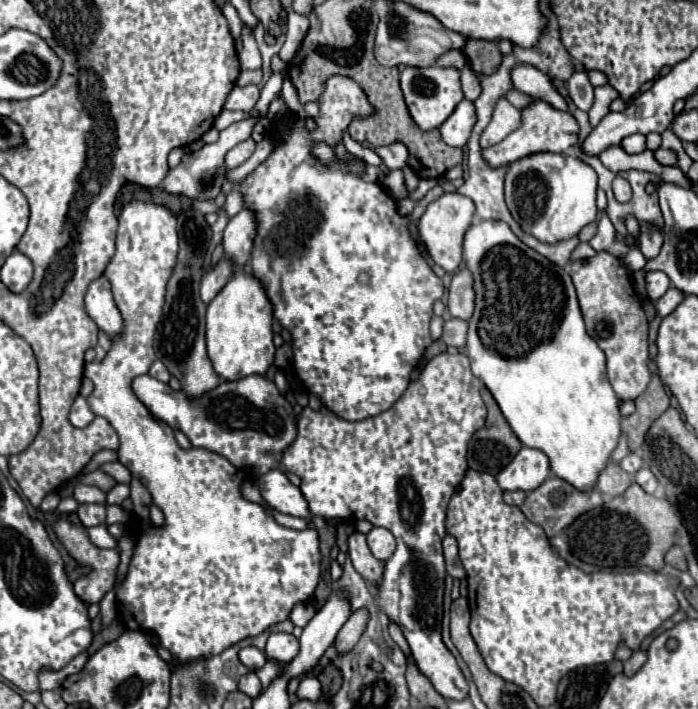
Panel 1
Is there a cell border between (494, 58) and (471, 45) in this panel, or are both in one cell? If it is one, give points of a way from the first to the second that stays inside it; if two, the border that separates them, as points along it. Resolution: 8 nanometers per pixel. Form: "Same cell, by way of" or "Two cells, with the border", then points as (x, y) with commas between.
Same cell, by way of (483, 52)

